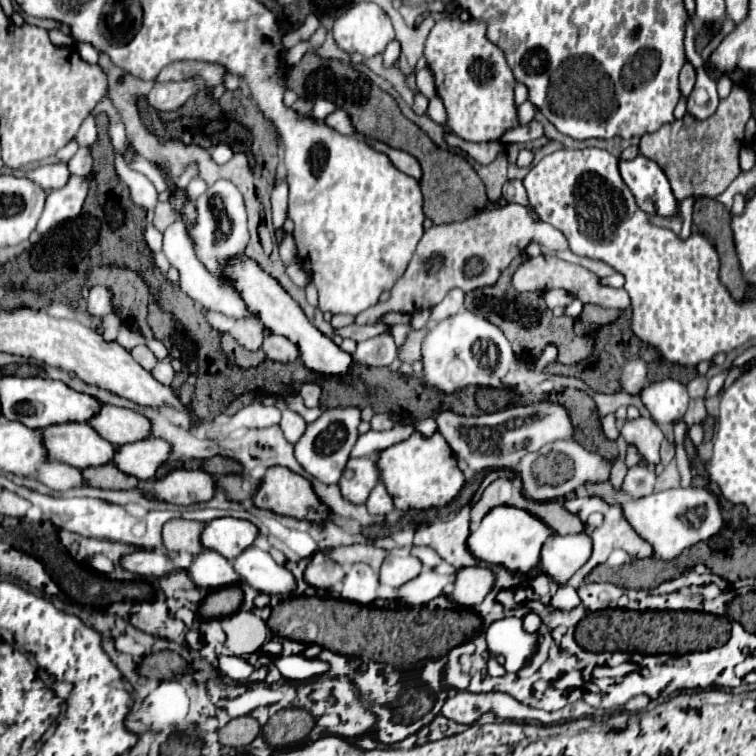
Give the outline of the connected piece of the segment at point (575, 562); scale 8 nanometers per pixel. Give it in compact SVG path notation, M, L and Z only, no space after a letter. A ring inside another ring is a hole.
M552 534L540 550L540 570L552 576L560 586L582 568L592 552L588 534Z

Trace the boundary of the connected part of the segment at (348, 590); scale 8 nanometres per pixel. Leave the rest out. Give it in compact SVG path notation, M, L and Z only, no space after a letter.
M354 564L344 578L342 598L358 604L374 602L378 598L378 574L370 566Z

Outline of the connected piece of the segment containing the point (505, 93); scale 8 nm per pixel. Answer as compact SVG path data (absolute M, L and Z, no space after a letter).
M438 20L432 28L424 56L438 78L436 92L448 110L448 126L468 142L494 142L508 128L516 128L516 104L510 66L504 52L486 38L486 26L478 20Z

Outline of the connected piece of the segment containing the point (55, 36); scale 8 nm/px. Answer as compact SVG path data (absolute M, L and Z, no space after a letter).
M56 29L49 31L49 38L57 47L72 47L75 44L74 40L70 36Z

